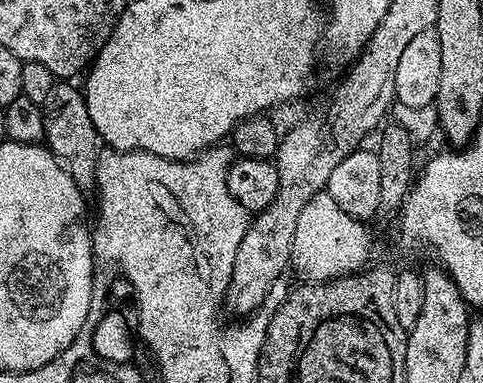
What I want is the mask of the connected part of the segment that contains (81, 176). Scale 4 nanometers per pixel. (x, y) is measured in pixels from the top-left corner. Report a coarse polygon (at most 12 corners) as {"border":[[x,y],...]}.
{"border":[[55,82],[44,143],[78,187],[96,184],[104,139],[85,94]]}

